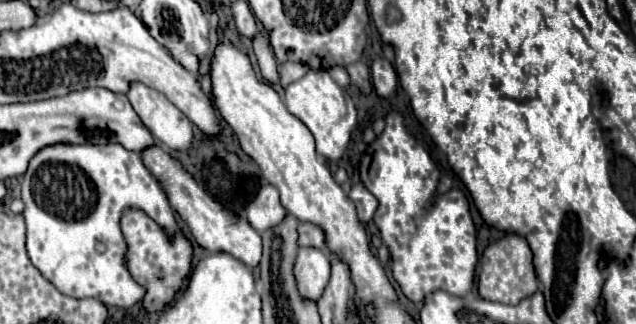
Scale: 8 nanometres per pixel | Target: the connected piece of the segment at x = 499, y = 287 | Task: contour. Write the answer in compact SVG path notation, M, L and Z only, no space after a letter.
M505 235L497 243L499 245L493 243L483 251L477 289L479 289L479 295L487 301L517 305L521 299L533 295L537 291L537 277L535 277L535 269L531 263L531 259L533 259L531 249L529 249L527 241L519 235Z

